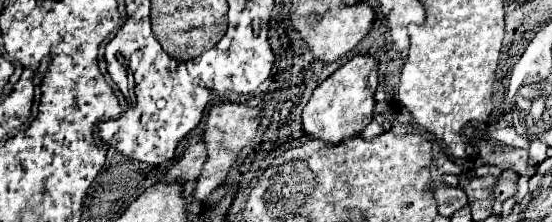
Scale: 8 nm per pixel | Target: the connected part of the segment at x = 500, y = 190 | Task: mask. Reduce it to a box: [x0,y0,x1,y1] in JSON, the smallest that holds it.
[493,171,517,201]

